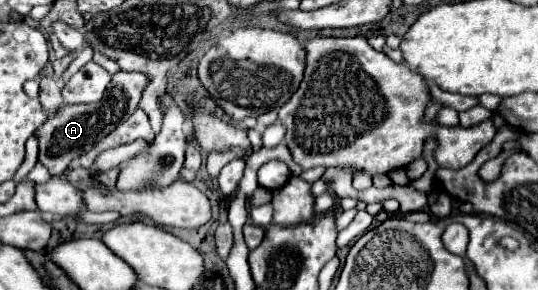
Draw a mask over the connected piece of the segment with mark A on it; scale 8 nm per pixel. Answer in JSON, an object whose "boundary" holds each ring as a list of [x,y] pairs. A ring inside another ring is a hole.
{"boundary":[[[119,71],[113,75],[103,99],[91,105],[61,105],[53,117],[49,117],[35,137],[39,141],[39,163],[49,169],[51,175],[59,175],[69,169],[69,163],[85,155],[101,137],[107,137],[123,119],[129,119],[137,109],[143,87],[147,85],[147,75]]]}

